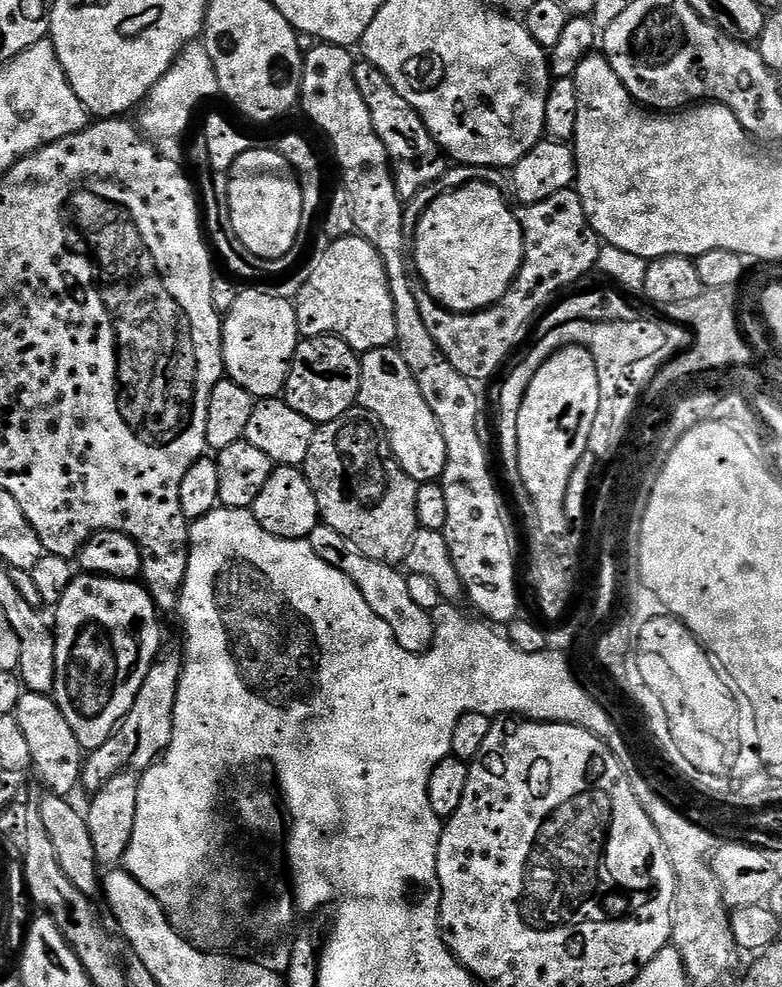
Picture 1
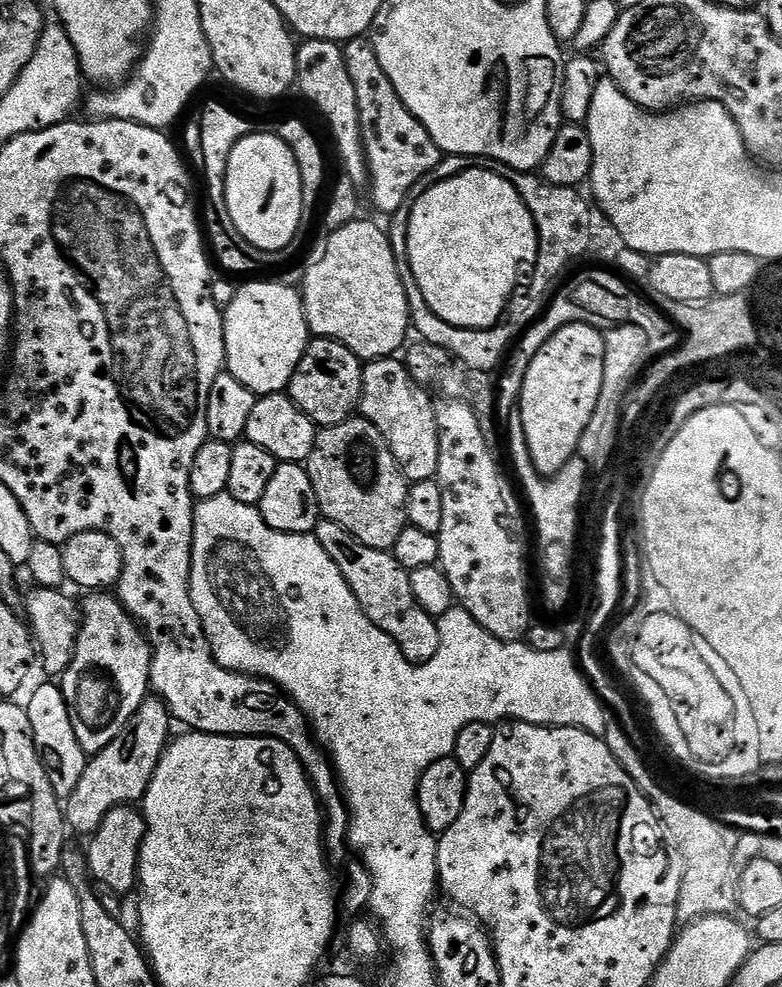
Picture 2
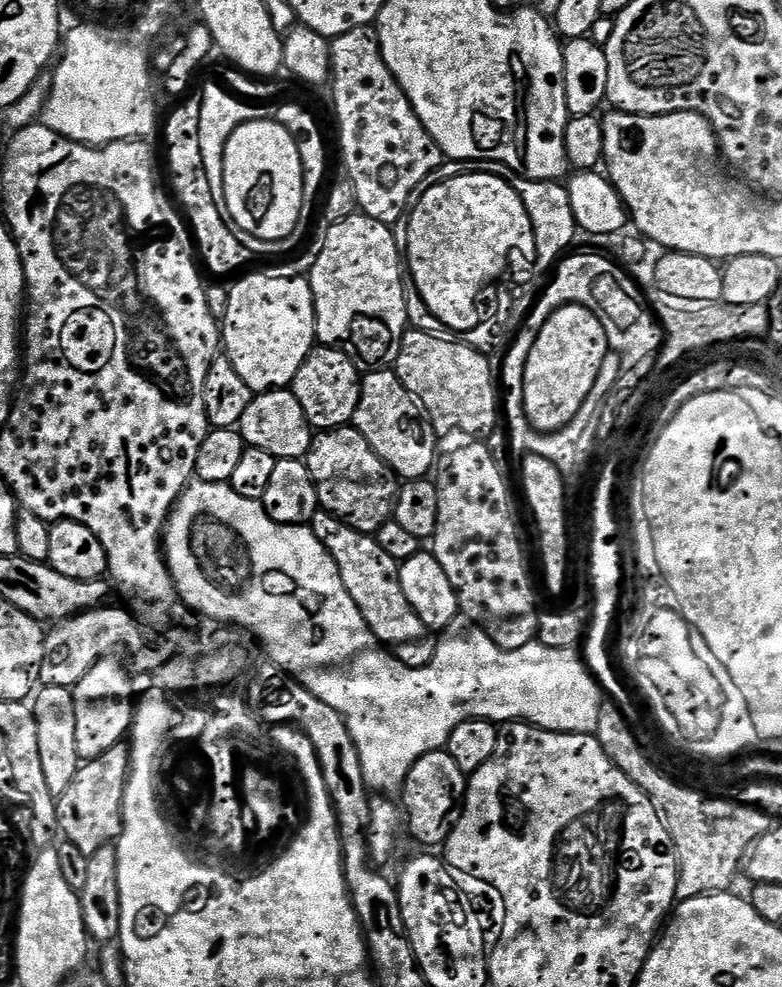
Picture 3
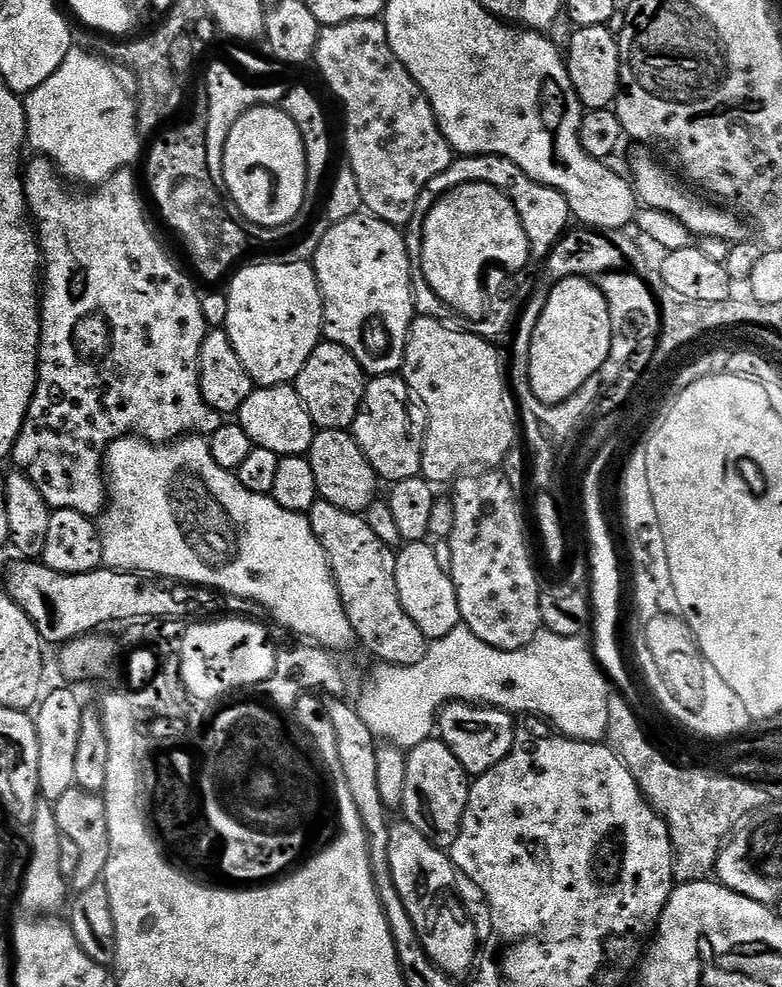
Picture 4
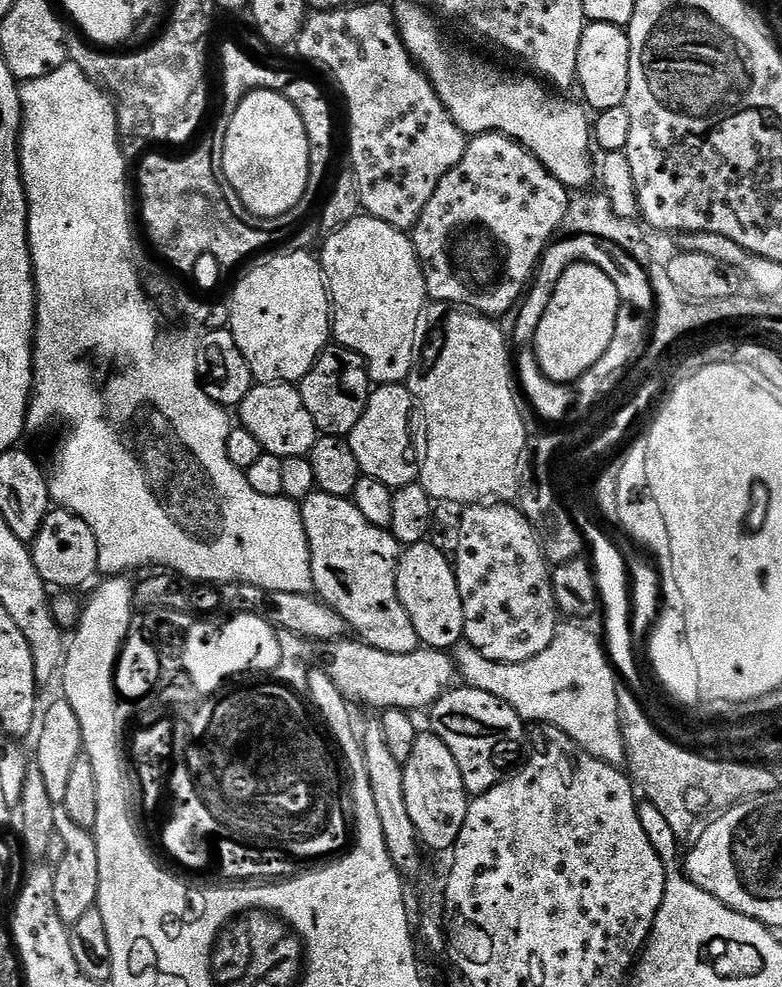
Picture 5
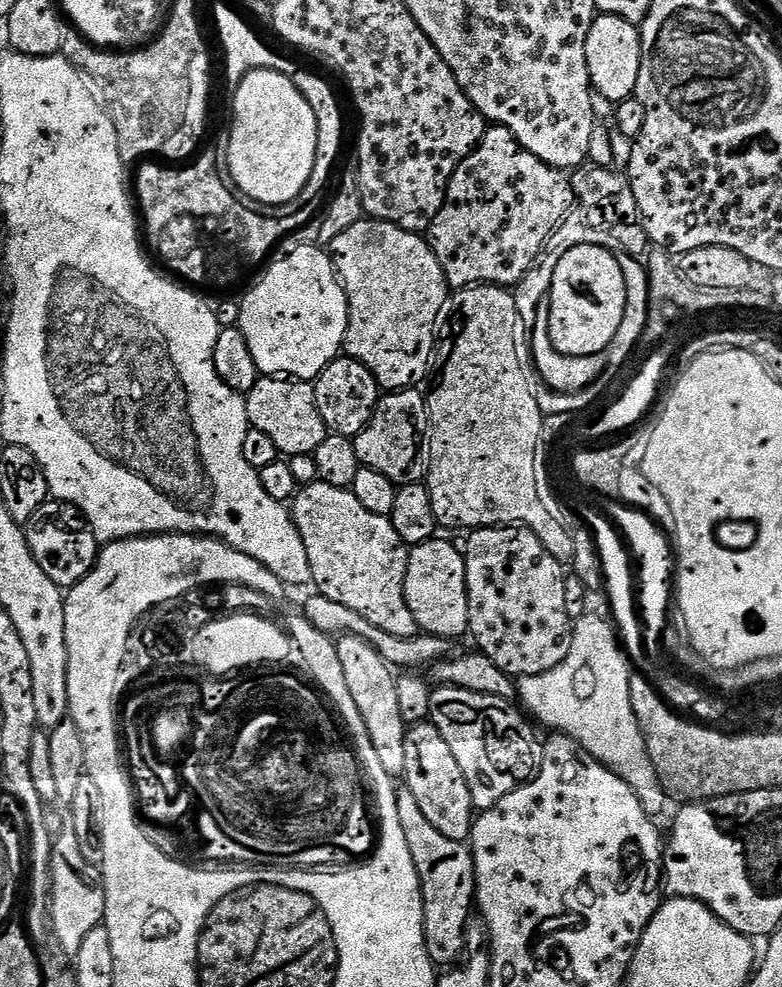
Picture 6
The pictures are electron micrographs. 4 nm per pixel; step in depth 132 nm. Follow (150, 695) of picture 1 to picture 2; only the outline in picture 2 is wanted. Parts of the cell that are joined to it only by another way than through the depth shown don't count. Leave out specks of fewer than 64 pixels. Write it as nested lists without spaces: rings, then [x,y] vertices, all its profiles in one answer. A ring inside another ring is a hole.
[[[146,698],[142,701],[126,726],[116,735],[114,742],[110,742],[110,746],[89,759],[82,778],[78,778],[74,794],[66,798],[67,827],[71,831],[73,828],[74,831],[81,832],[84,838],[91,837],[110,810],[143,801],[158,762],[164,757],[164,749],[170,743],[172,728],[174,729],[174,721],[163,700]]]

